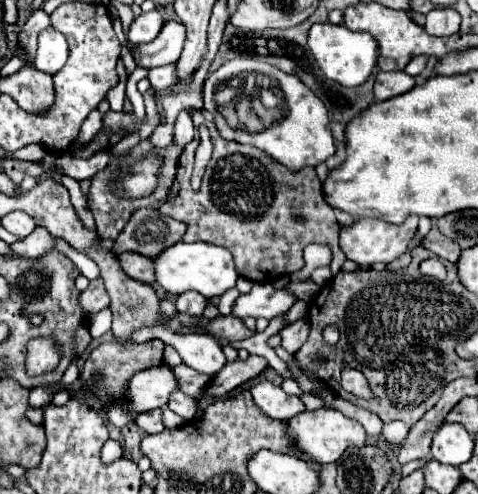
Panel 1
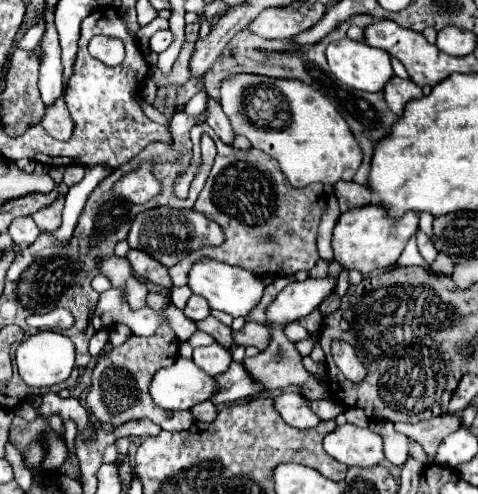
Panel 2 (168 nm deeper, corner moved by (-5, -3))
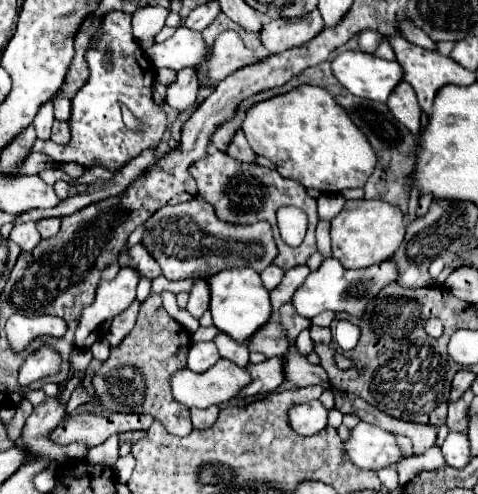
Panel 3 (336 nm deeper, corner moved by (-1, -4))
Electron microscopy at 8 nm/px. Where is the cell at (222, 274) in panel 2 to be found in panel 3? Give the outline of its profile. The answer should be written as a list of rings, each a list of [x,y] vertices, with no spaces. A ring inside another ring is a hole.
[[[231,268],[209,278],[211,288],[211,314],[215,328],[233,340],[245,344],[257,330],[261,330],[271,318],[269,290],[263,286],[257,272],[251,268]]]

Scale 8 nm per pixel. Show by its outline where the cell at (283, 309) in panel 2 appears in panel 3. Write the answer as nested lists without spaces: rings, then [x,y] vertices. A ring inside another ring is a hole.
[[[327,258],[319,270],[311,272],[307,276],[307,280],[303,282],[303,286],[293,294],[293,306],[295,310],[305,316],[305,318],[313,318],[317,314],[321,314],[323,310],[333,310],[333,312],[347,312],[355,318],[363,318],[367,314],[367,304],[371,300],[377,298],[377,294],[391,282],[395,282],[399,276],[399,268],[395,264],[393,258],[381,262],[381,264],[373,264],[361,270],[345,270],[339,260],[335,258]]]

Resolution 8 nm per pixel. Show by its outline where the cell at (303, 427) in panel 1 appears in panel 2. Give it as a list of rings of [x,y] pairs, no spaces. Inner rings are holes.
[[[351,423],[337,425],[331,433],[323,437],[325,451],[343,465],[363,465],[371,467],[383,461],[383,441],[381,435],[367,427],[357,427]]]

